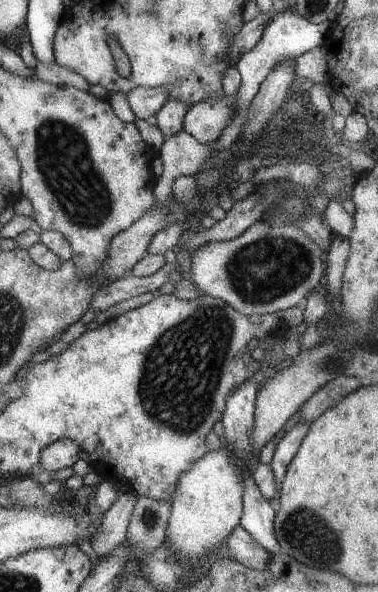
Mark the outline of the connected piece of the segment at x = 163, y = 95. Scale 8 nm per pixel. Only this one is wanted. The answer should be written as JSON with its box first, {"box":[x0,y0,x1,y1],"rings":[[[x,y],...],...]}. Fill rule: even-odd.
{"box":[126,86,168,120],"rings":[[[136,86],[126,94],[131,112],[141,120],[154,115],[168,98],[168,92],[158,86],[149,88]]]}

